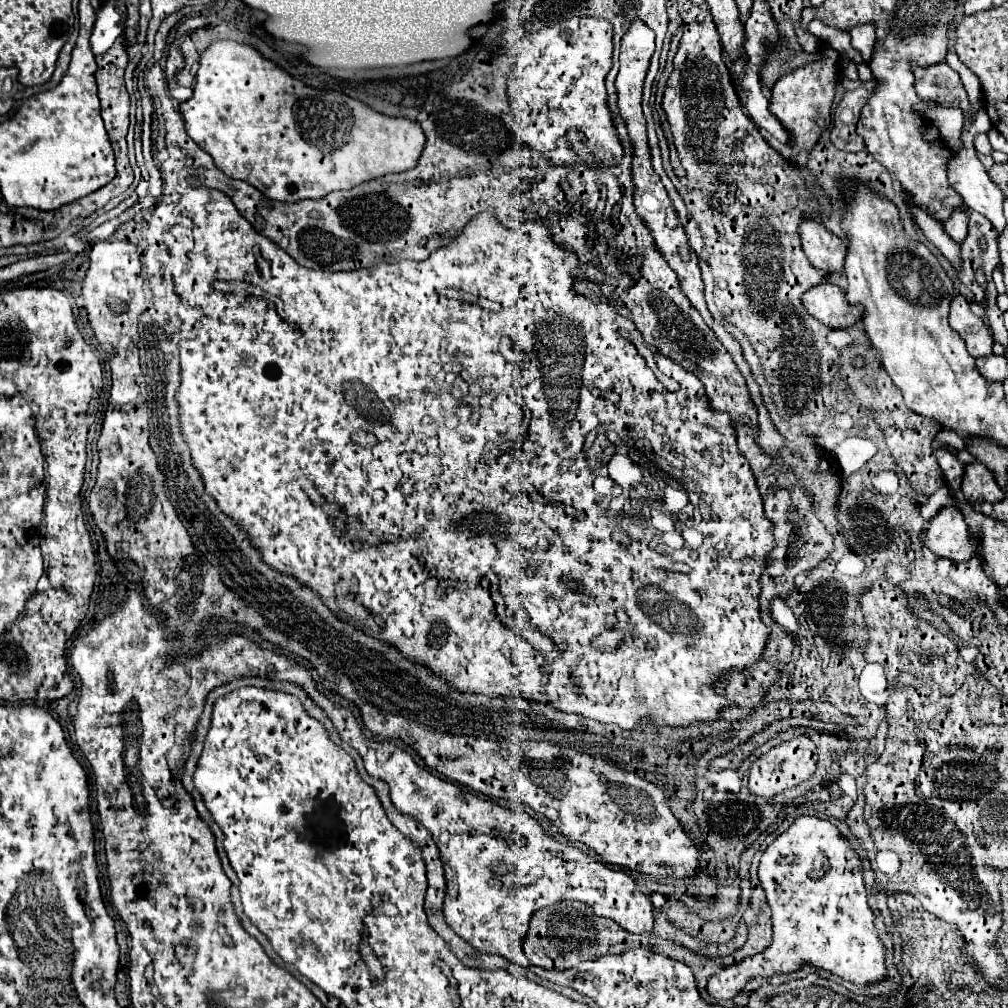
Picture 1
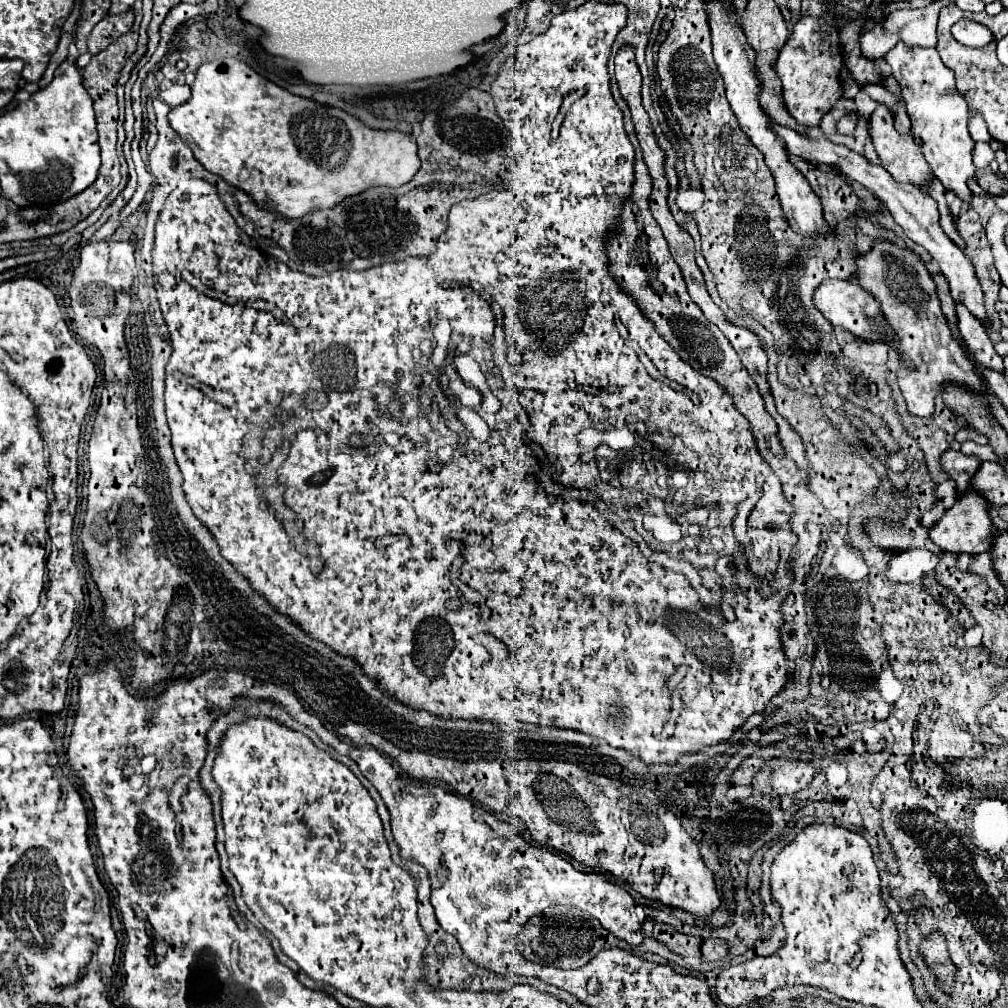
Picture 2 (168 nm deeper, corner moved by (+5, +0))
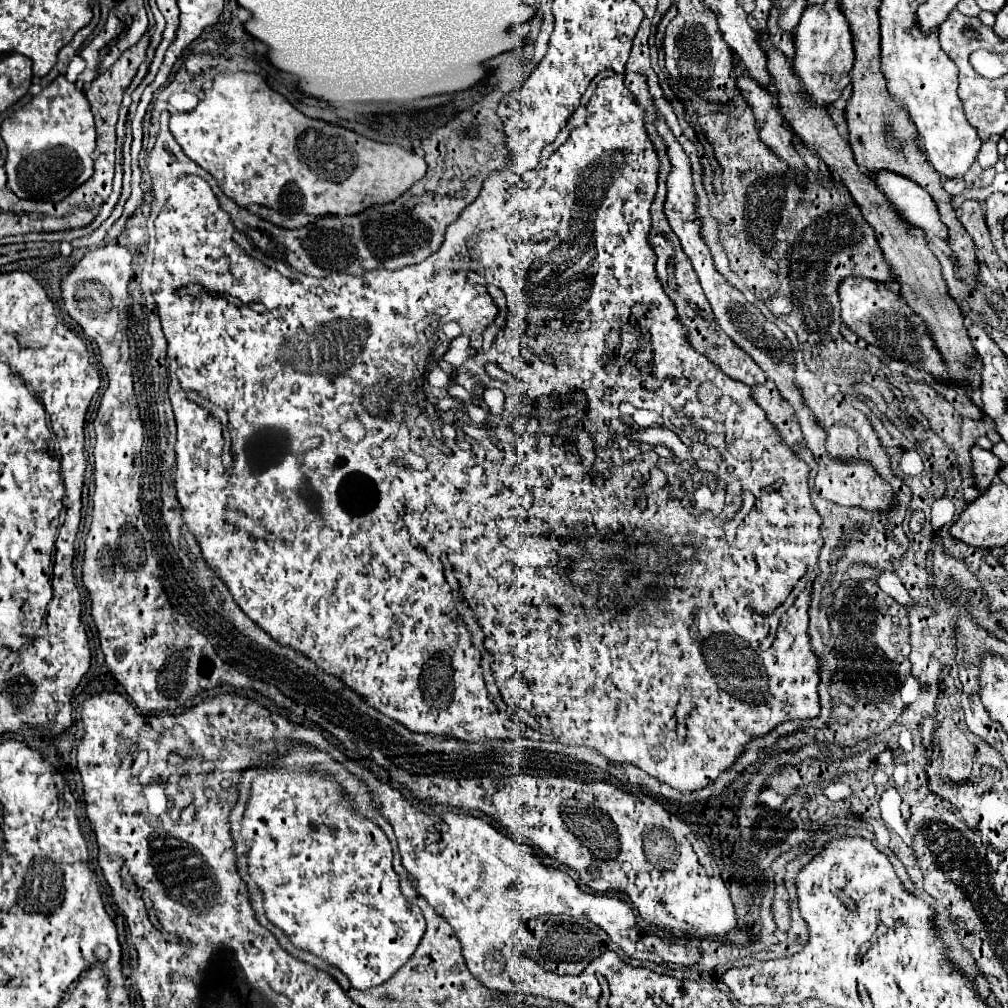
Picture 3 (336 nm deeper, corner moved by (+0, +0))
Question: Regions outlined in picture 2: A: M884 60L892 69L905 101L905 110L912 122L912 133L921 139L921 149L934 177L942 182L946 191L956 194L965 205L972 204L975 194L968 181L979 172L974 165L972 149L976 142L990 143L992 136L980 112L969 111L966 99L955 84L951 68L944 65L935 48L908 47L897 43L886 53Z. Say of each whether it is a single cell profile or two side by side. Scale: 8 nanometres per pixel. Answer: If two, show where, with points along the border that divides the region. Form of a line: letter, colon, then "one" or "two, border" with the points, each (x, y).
A: two, border (971, 113), (968, 117), (967, 125), (974, 143)

